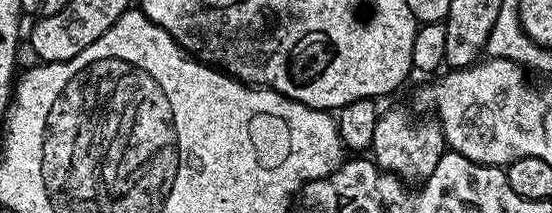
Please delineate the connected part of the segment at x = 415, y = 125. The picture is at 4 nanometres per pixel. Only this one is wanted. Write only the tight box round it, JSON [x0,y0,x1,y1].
[370,110,446,184]

